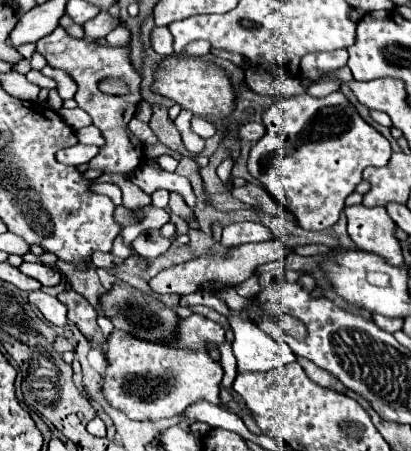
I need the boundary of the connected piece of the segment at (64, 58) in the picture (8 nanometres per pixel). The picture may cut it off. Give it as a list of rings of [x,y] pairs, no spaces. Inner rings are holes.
[[[58,25],[52,31],[52,35],[44,37],[36,43],[36,51],[46,57],[48,65],[52,65],[56,69],[64,69],[74,77],[74,81],[78,83],[78,91],[74,95],[74,101],[78,103],[80,109],[84,109],[94,119],[94,125],[102,131],[102,135],[106,139],[106,145],[90,161],[90,169],[102,169],[104,173],[124,173],[124,175],[128,175],[132,169],[136,169],[142,163],[144,149],[136,137],[130,137],[128,123],[134,117],[136,105],[140,101],[140,75],[134,71],[134,65],[128,59],[128,49],[126,47],[98,45],[98,43],[86,41],[86,39],[74,39]],[[104,77],[124,79],[130,85],[130,93],[120,95],[120,97],[104,95],[98,89],[98,81]]]

